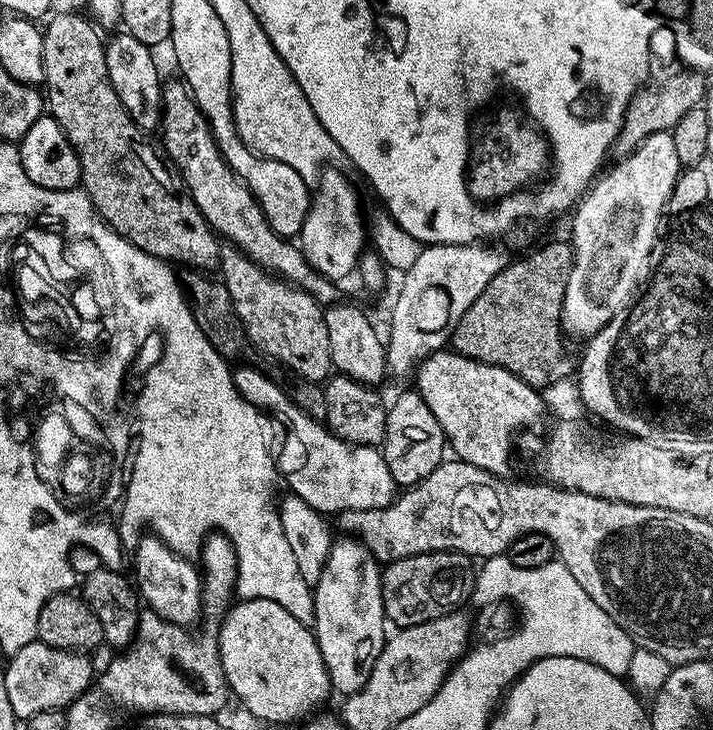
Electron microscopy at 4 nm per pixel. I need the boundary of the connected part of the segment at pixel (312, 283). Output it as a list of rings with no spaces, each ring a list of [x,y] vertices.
[[[179,79],[176,80],[170,81],[169,84],[167,81],[162,88],[164,103],[159,122],[159,127],[164,128],[162,148],[175,168],[180,171],[188,193],[212,231],[221,237],[228,236],[229,245],[239,248],[272,275],[304,289],[320,305],[337,303],[336,288],[332,285],[335,283],[321,272],[315,272],[304,257],[303,251],[291,239],[281,236],[268,225],[252,196],[252,191],[241,182],[238,174],[234,174],[234,170],[230,170],[230,166],[222,158],[210,126],[198,110],[188,85]]]

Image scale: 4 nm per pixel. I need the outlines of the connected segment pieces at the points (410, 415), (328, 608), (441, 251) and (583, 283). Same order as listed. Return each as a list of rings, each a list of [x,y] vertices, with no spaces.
[[[409,390],[397,398],[393,404],[387,405],[386,434],[382,451],[386,466],[390,466],[390,474],[397,485],[411,486],[422,478],[429,476],[445,459],[446,441],[442,426],[438,426],[438,418],[430,414],[430,406],[421,398],[419,392]]]
[[[340,538],[332,545],[324,563],[322,574],[314,585],[316,597],[316,623],[314,631],[316,641],[322,650],[322,658],[326,662],[328,677],[333,689],[340,694],[360,692],[366,686],[366,678],[370,678],[370,670],[374,670],[374,662],[384,649],[386,639],[386,621],[382,606],[382,586],[380,585],[381,565],[372,557],[368,547],[355,538]]]
[[[473,242],[470,244],[430,244],[421,247],[414,266],[403,273],[400,293],[392,304],[392,325],[386,332],[387,371],[396,376],[411,377],[420,364],[431,352],[441,351],[451,341],[452,331],[474,304],[474,298],[490,286],[490,282],[503,268],[510,263],[500,248],[491,248],[488,242]]]
[[[671,131],[650,134],[633,152],[615,162],[617,164],[612,169],[609,167],[575,205],[576,217],[572,220],[570,235],[572,269],[566,282],[564,302],[568,306],[580,304],[581,314],[588,316],[593,324],[591,327],[596,330],[606,327],[615,316],[621,315],[637,295],[658,244],[658,233],[662,228],[668,199],[672,197],[672,187],[682,171]]]

